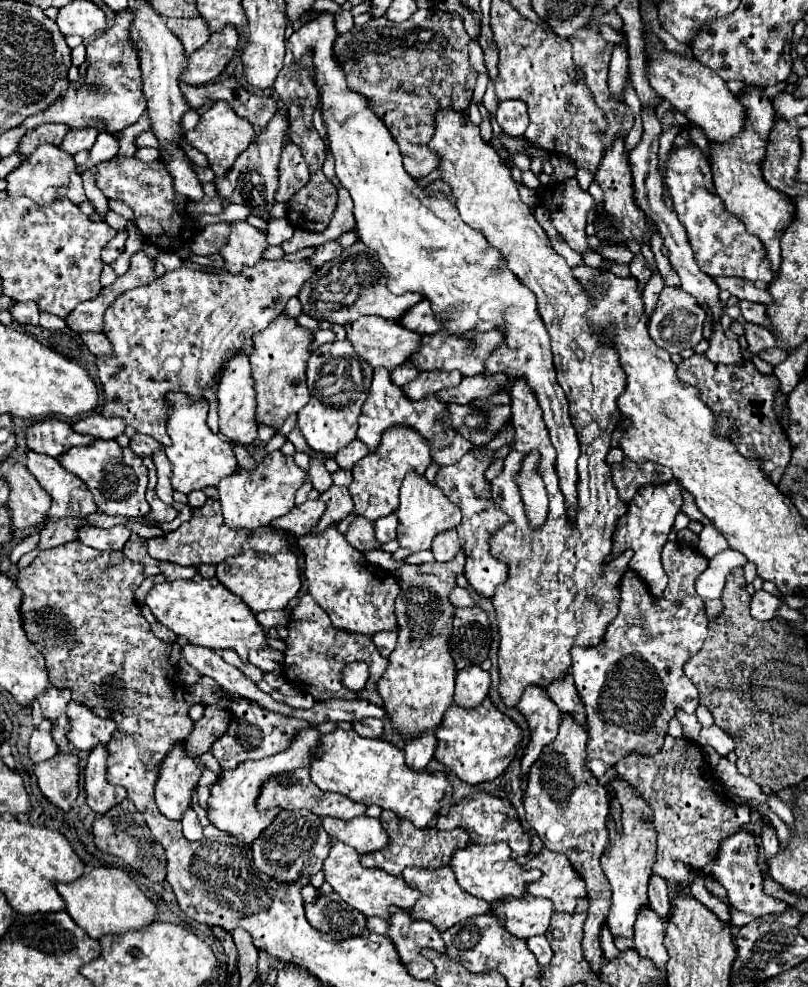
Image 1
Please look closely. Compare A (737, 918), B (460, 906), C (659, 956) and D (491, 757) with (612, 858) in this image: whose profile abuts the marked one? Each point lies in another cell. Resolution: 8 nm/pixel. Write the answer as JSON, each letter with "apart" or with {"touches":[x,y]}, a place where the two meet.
{"A":"apart","B":"apart","C":{"touches":[636,918]},"D":"apart"}

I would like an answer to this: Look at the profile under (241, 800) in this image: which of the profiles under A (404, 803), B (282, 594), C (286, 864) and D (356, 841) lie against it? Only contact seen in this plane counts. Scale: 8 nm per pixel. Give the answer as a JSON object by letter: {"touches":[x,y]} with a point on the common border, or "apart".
{"A":{"touches":[317,751]},"B":"apart","C":{"touches":[265,828]},"D":"apart"}

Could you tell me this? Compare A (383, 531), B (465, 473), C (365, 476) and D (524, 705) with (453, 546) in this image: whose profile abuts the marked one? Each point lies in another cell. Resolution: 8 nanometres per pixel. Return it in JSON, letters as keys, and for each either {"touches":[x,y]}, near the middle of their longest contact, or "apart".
{"A":"apart","B":{"touches":[459,539]},"C":"apart","D":"apart"}

